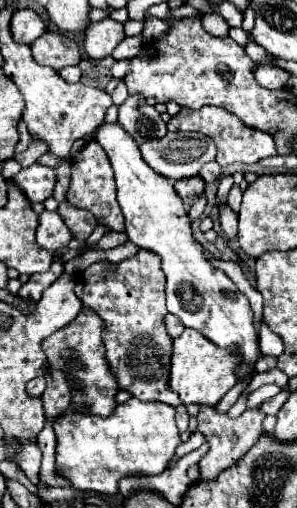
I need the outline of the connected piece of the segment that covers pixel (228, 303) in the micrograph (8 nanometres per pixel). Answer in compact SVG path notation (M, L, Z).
M103 121L97 127L95 141L107 153L117 181L117 201L125 215L125 231L129 241L141 249L157 253L167 275L167 311L181 319L185 327L199 331L213 343L227 343L235 347L239 365L235 375L239 381L251 381L255 363L261 359L259 337L253 325L253 309L249 299L235 287L235 283L203 257L201 247L191 235L191 223L183 201L173 189L173 181L155 173L141 157L139 147L119 123Z

